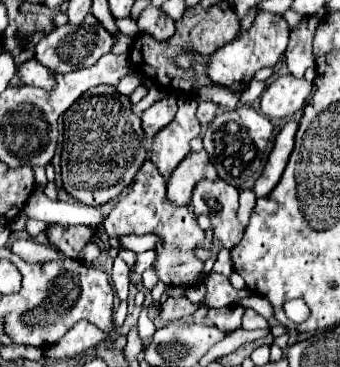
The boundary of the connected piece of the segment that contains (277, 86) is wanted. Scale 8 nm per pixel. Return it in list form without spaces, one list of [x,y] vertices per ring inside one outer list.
[[[293,75],[275,77],[261,95],[261,113],[275,119],[293,117],[307,101],[311,83]]]

